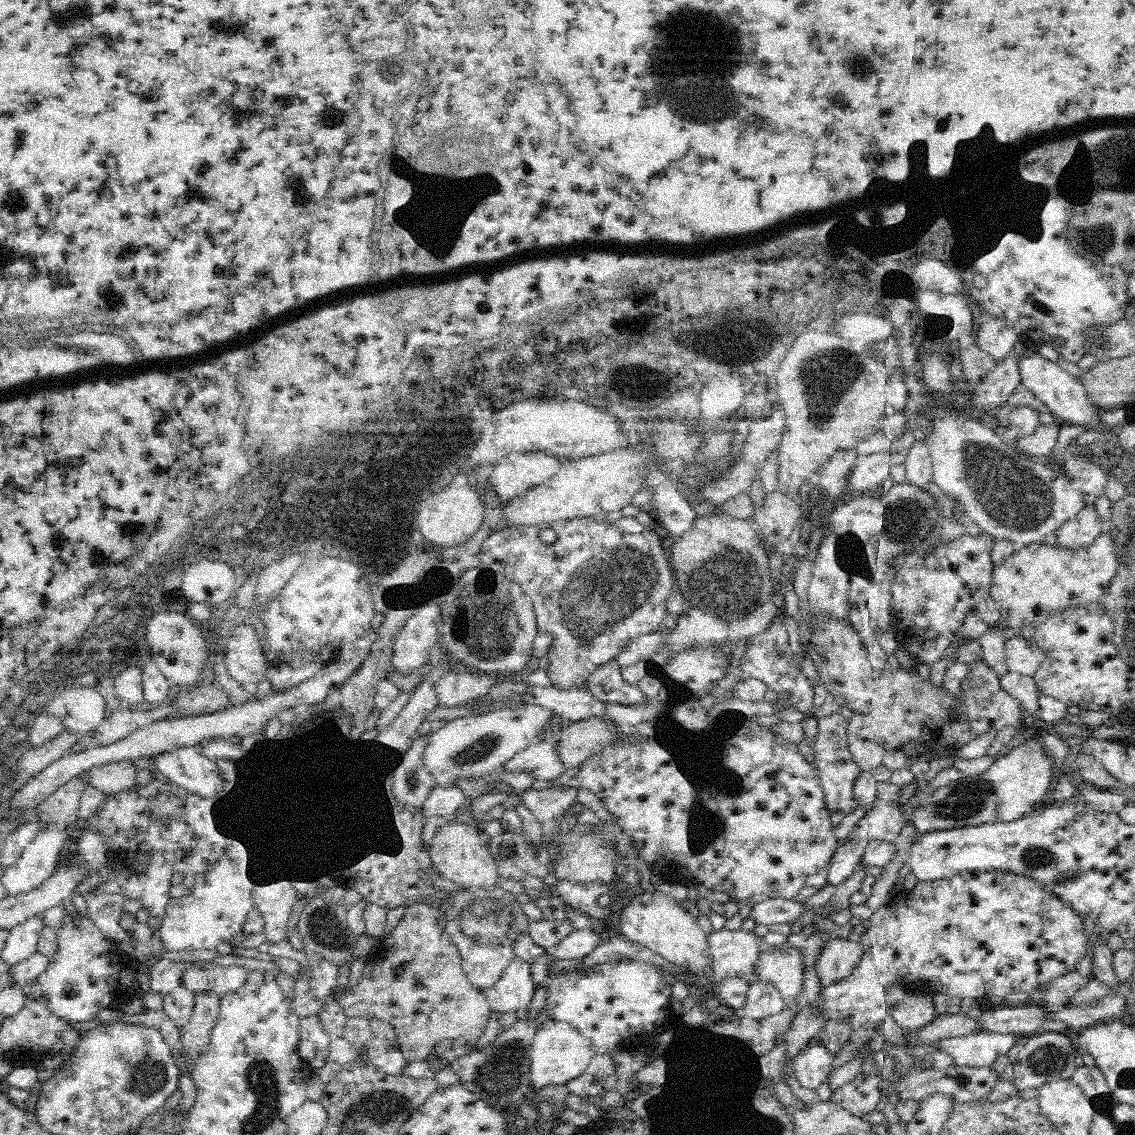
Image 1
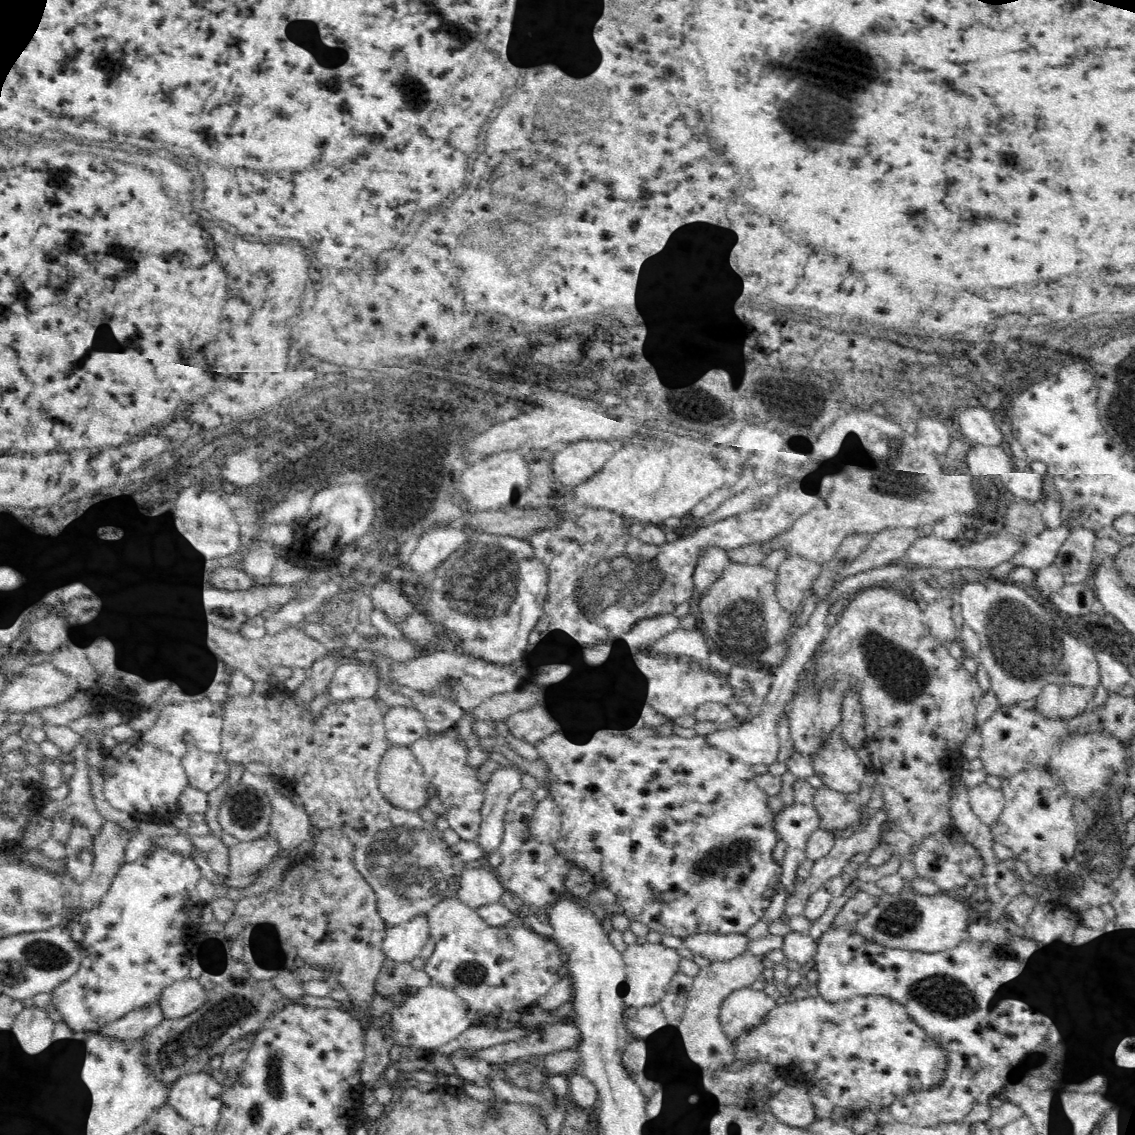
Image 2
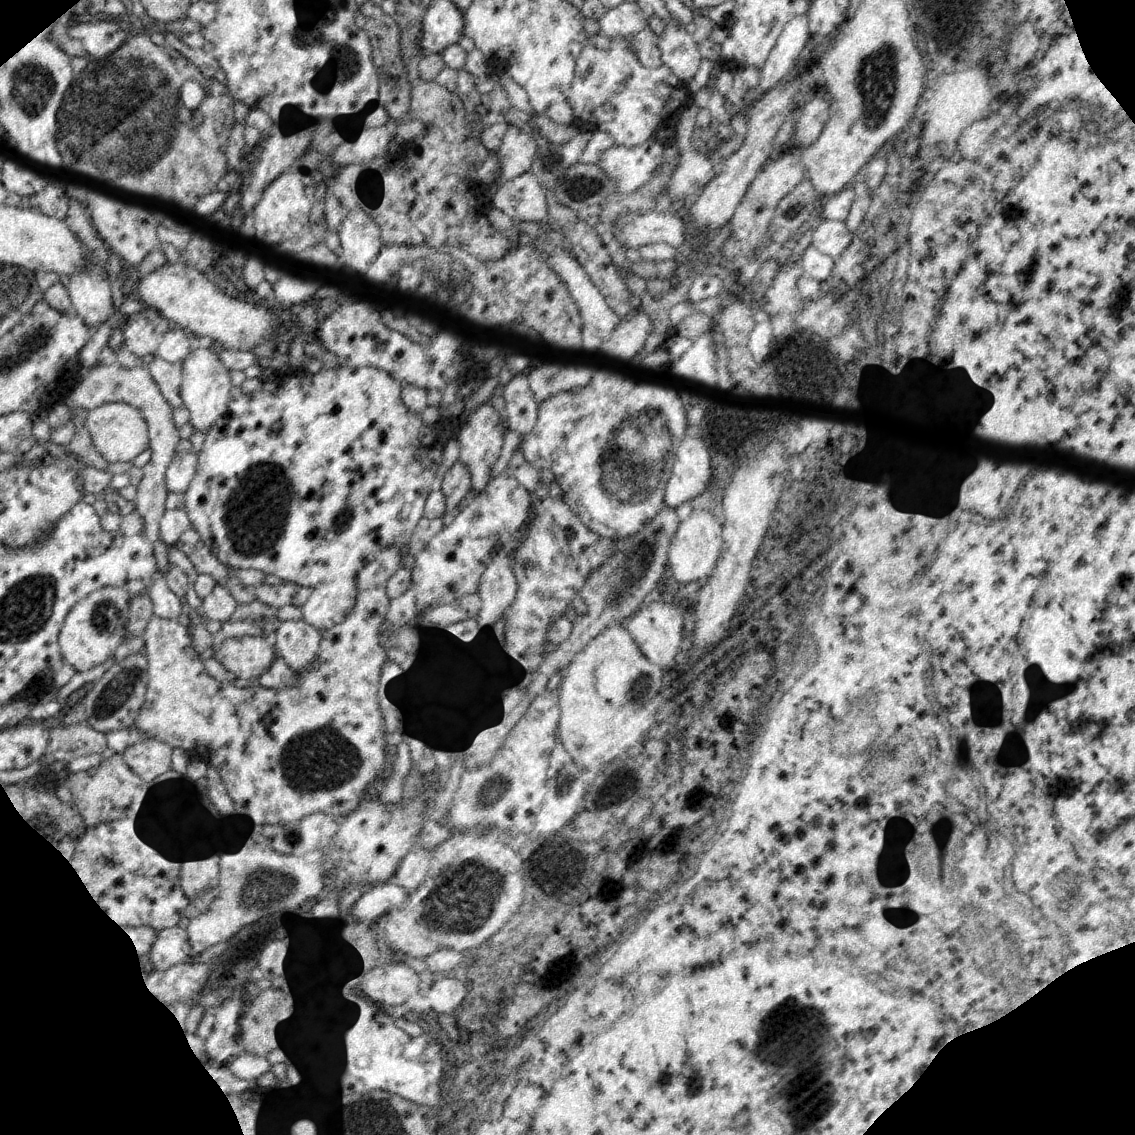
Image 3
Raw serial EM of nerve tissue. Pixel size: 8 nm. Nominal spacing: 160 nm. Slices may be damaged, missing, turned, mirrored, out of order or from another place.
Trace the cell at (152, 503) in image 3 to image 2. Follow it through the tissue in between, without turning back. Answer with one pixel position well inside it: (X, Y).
(700, 1044)

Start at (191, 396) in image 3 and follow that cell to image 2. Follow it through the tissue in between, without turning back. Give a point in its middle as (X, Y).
(650, 970)

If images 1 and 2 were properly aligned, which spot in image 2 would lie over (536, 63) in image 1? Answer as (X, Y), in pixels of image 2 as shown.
(675, 47)

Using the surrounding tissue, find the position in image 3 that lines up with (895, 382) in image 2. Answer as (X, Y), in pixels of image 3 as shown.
(522, 950)

